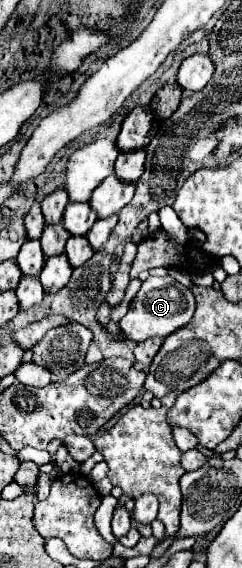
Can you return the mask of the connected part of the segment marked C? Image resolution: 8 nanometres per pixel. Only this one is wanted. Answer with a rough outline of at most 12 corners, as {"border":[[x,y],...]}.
{"border":[[149,277],[119,321],[125,339],[171,335],[195,313],[189,287]]}

